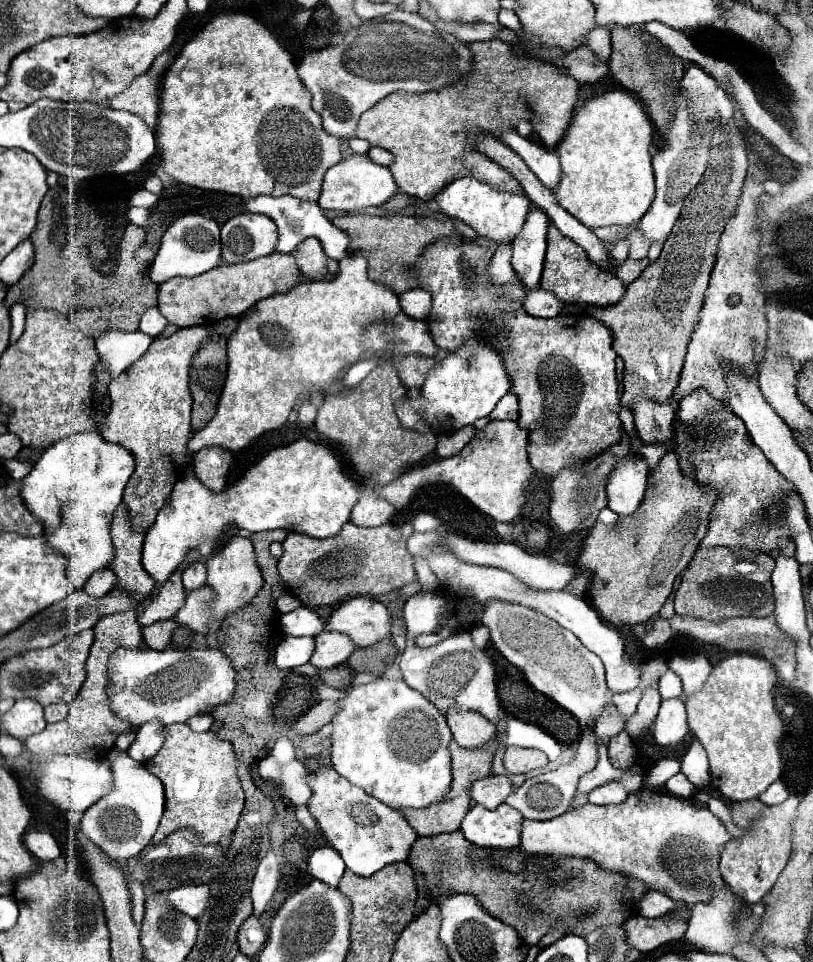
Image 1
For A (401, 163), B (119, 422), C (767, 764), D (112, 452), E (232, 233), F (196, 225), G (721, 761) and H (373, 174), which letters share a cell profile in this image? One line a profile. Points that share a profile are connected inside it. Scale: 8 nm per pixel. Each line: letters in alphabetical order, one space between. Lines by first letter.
A
B
C G
D
E
F
H

